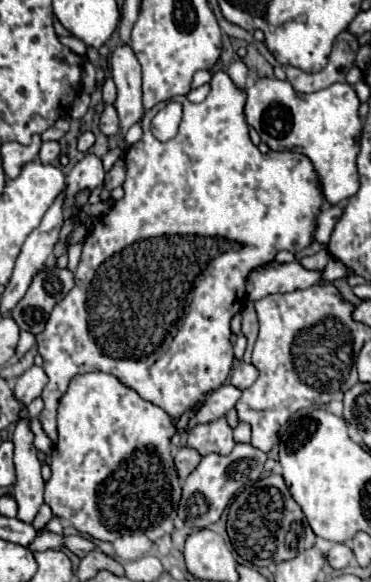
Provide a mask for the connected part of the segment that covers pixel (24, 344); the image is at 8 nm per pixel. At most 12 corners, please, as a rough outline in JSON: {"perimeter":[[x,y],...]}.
{"perimeter":[[32,332],[20,334],[18,356],[26,354],[34,346]]}

